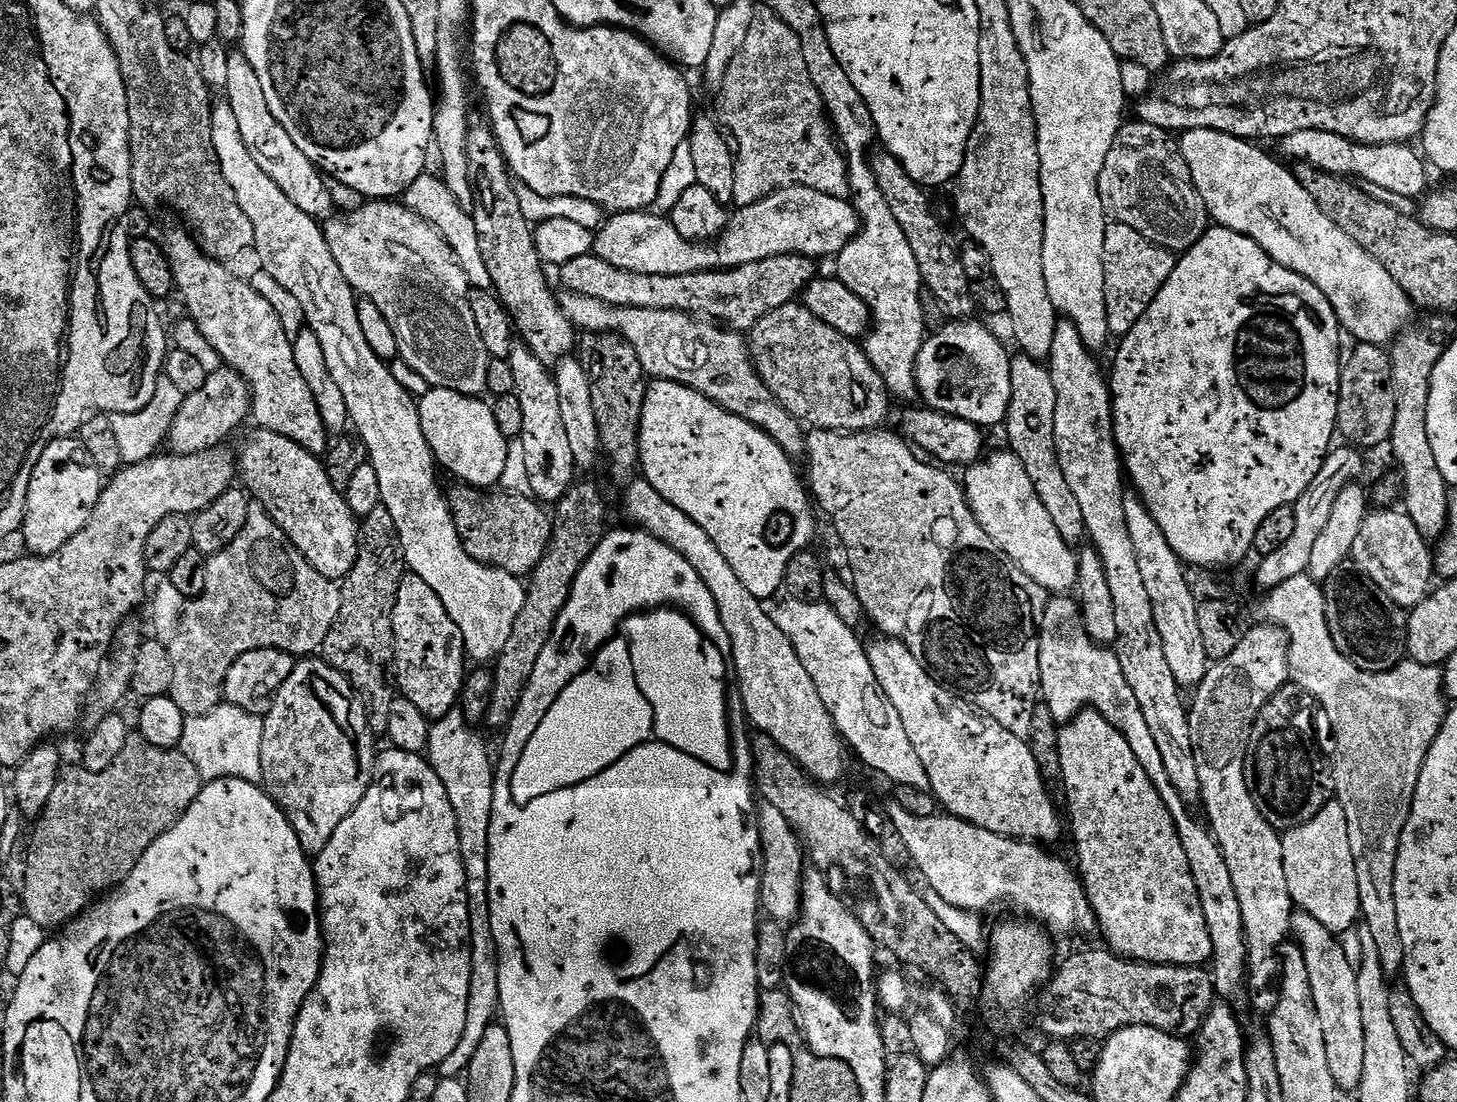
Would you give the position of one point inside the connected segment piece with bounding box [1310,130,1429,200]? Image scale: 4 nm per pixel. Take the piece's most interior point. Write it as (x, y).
(1396, 167)

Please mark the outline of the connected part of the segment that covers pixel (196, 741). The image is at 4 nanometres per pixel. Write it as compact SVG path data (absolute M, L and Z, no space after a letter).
M243 714L242 722L244 722L244 728L192 728L192 726L185 726L182 730L179 751L184 752L186 758L190 758L190 762L194 762L194 766L198 766L198 774L201 781L238 778L251 784L261 783L262 730L264 729L264 721L261 717L254 714Z

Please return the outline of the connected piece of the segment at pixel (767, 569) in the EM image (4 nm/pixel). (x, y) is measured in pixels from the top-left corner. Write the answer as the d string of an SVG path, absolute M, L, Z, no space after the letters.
M652 380L649 383L646 402L642 406L642 422L640 423L639 467L644 468L643 479L648 480L650 486L654 486L654 490L658 490L658 494L662 494L674 506L678 506L678 510L682 510L690 518L694 518L694 522L698 522L698 526L702 526L702 530L706 530L706 534L710 534L710 538L714 538L714 546L718 546L718 550L722 550L726 562L730 562L730 566L734 566L734 574L738 574L738 578L742 578L742 586L746 586L746 590L750 590L750 594L754 594L758 599L765 602L771 601L771 596L776 591L779 593L783 589L786 566L790 566L790 558L794 558L794 554L805 551L809 547L808 539L816 532L817 509L810 499L809 489L806 484L806 489L804 489L804 484L800 481L800 476L792 464L795 464L793 457L788 456L782 446L774 438L768 436L768 433L758 426L730 414L710 398L706 398L692 388L687 388L685 384L678 382Z

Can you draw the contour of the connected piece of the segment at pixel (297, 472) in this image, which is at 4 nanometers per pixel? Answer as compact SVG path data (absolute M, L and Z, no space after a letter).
M253 427L244 449L238 452L238 480L255 503L263 506L294 542L306 562L328 580L343 581L354 570L360 549L361 521L350 510L345 493L335 488L321 457L307 452L282 434Z

